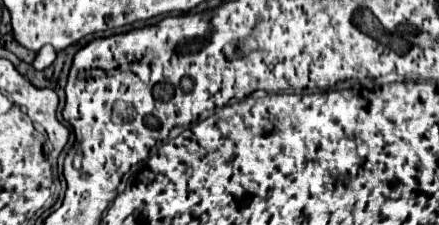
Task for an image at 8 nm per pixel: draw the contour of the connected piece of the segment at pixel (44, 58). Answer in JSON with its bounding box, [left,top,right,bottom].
[34,45,56,69]

